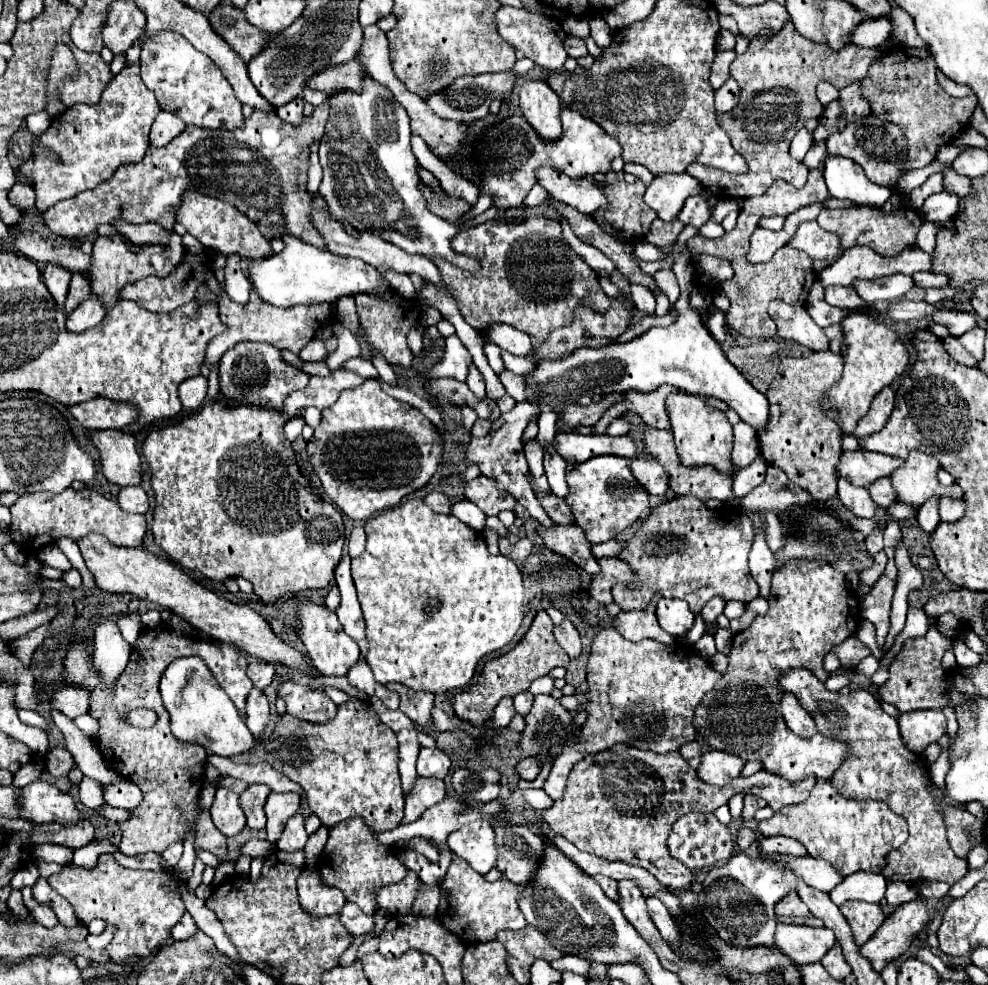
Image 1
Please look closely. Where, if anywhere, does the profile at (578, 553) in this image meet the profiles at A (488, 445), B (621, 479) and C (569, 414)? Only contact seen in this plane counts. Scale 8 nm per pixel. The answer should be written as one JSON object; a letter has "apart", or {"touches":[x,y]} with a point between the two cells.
{"A":{"touches":[548,527]},"B":{"touches":[584,533]},"C":"apart"}

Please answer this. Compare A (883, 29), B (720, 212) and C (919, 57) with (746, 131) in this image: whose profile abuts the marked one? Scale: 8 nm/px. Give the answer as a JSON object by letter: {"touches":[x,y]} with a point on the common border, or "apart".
{"A":{"touches":[866,47]},"B":{"touches":[730,197]},"C":{"touches":[873,63]}}

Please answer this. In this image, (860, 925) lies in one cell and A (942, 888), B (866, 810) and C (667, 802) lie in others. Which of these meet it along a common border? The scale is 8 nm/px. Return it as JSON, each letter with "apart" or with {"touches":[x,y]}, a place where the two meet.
{"A":"apart","B":"apart","C":"apart"}

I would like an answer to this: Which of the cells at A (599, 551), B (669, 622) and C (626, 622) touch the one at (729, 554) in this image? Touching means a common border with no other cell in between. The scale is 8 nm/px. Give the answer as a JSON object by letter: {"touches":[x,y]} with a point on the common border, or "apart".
{"A":{"touches":[623,550]},"B":{"touches":[681,599]},"C":{"touches":[647,604]}}

